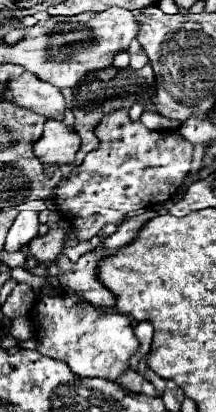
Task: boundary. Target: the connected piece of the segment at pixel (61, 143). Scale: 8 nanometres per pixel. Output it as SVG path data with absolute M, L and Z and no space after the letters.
M49 118L43 138L35 142L33 150L43 164L71 164L79 146L81 140L73 128Z

